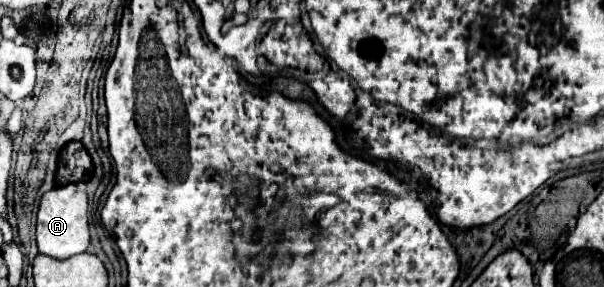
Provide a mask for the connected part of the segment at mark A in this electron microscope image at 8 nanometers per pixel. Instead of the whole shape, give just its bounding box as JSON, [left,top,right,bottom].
[37,183,89,259]

